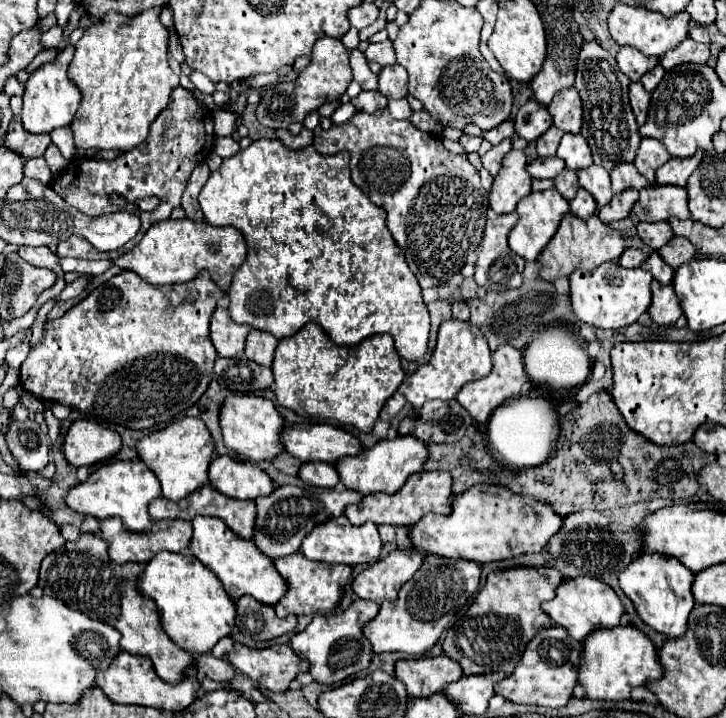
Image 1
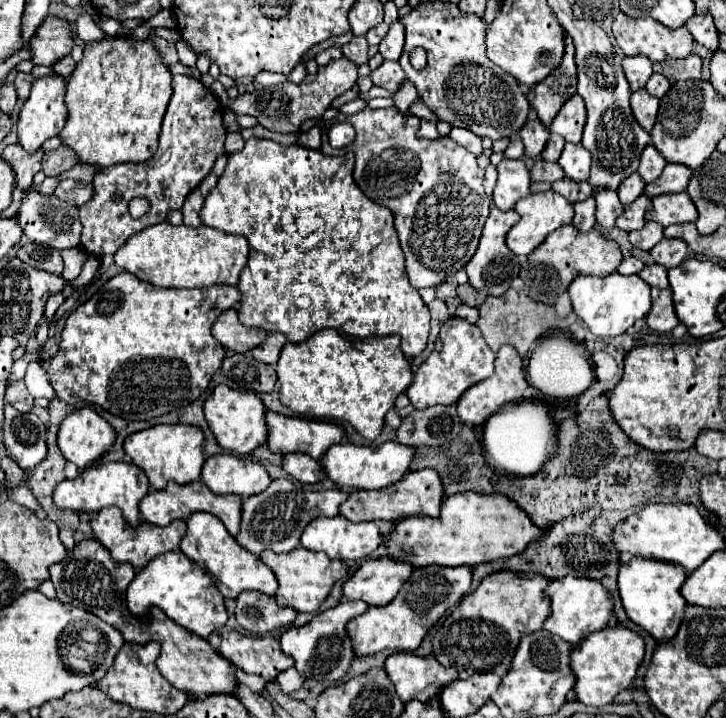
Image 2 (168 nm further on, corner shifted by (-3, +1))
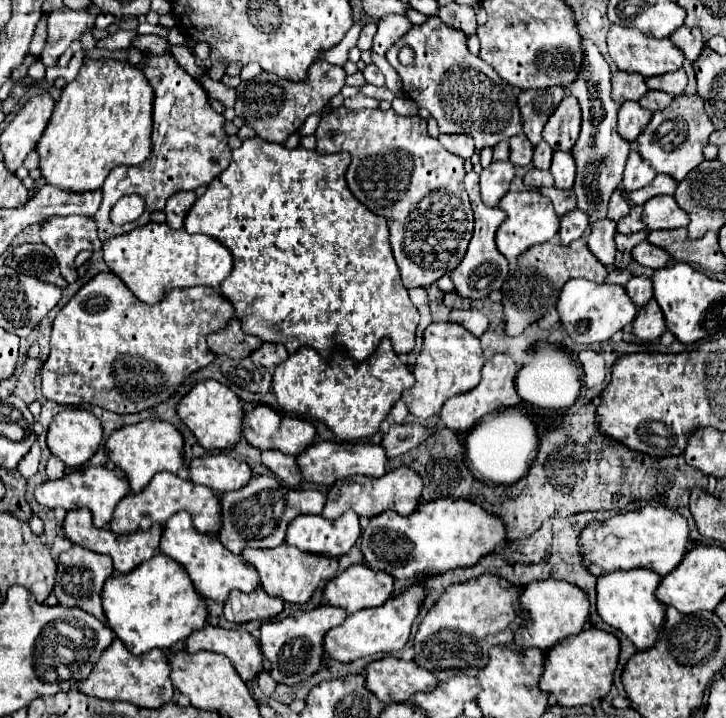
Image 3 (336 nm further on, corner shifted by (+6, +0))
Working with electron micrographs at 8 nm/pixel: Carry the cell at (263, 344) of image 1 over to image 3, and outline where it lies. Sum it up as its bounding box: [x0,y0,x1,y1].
[249,342,289,370]

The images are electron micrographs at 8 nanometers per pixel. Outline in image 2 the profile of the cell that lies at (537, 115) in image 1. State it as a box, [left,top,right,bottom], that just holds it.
[520,121,550,159]

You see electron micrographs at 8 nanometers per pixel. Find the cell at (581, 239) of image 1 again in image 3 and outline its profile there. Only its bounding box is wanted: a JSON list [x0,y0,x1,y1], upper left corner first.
[501,238,609,336]

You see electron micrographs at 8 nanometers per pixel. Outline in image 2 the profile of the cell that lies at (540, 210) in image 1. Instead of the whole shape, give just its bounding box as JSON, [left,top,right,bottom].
[506,191,574,255]

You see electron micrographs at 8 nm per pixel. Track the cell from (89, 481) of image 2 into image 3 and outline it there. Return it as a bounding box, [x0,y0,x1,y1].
[35,466,129,528]

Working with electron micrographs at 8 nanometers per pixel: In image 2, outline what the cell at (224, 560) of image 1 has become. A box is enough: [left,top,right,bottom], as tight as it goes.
[180,513,278,597]

